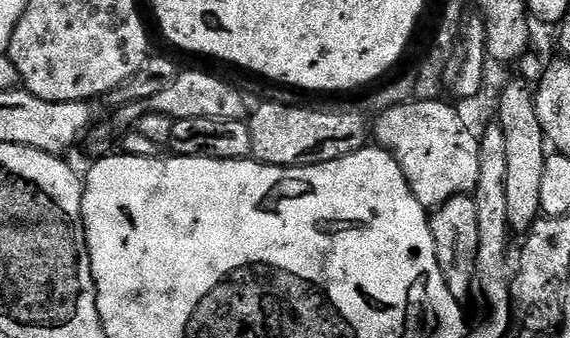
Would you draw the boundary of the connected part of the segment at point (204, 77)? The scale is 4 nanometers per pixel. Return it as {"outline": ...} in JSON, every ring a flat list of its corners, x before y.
{"outline":[[178,70,175,81,171,81,171,85,167,85,167,89,160,90,155,93,155,97,144,99,138,103,125,103,122,107,116,108,113,123,120,129,136,128,137,122,144,117,150,115,152,111,159,113,163,117,171,117,172,119,186,119,187,117,207,117,208,119,218,119,219,121,235,121,236,119,244,120,247,115,247,107,245,111,246,96,233,86,228,78,220,79,217,75,212,75,209,71,185,71]]}

